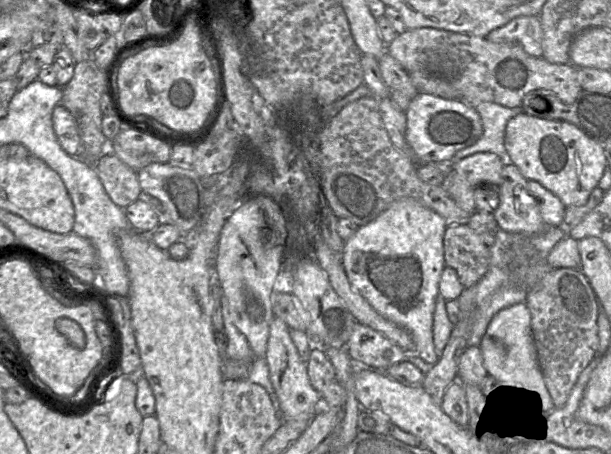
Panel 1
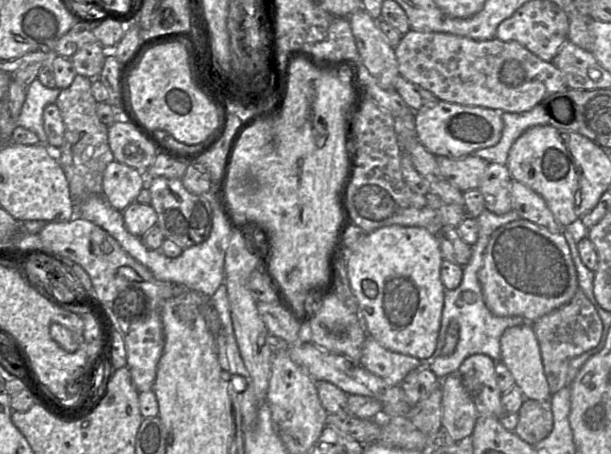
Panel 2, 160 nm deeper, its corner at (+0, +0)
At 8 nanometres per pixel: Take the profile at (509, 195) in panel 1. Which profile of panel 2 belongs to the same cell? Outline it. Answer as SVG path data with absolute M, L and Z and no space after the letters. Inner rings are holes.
M488 163L478 186L478 190L484 198L486 209L497 215L503 215L512 210L510 194L512 180L506 165Z

